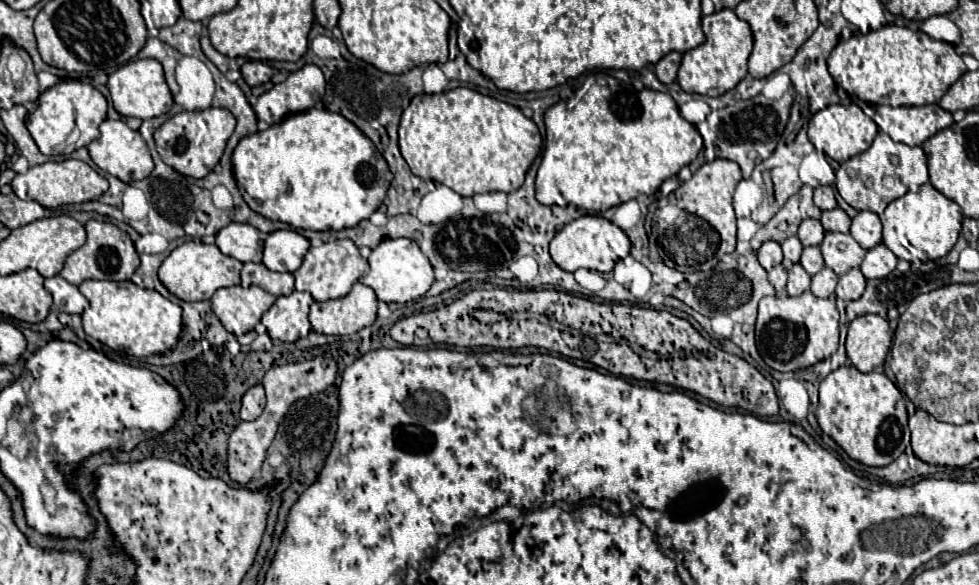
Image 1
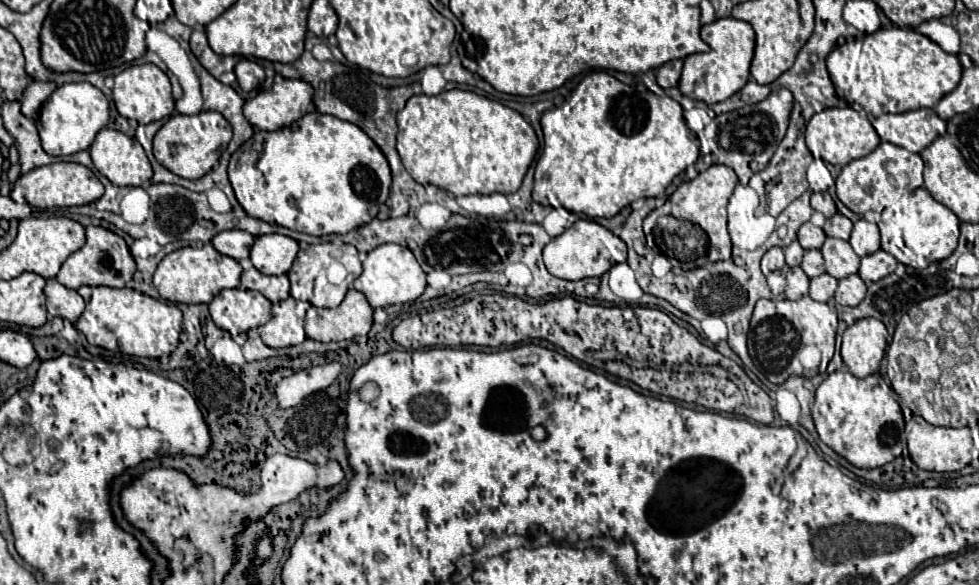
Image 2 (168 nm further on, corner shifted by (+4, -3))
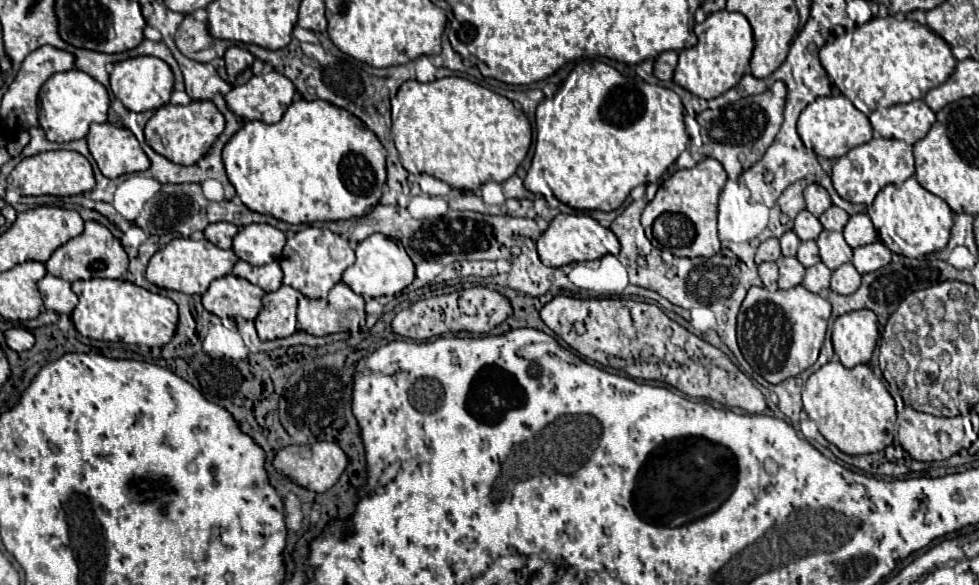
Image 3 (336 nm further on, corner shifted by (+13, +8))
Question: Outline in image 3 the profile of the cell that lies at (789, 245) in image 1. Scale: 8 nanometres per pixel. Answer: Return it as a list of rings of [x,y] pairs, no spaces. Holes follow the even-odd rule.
[[[788,230],[784,236],[780,236],[780,246],[782,246],[782,256],[796,256],[796,250],[798,250],[798,244],[800,244],[800,238]]]

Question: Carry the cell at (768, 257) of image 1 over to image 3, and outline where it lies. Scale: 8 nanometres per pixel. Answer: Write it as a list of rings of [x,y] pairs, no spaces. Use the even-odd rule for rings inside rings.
[[[768,238],[768,240],[764,240],[764,242],[758,246],[756,264],[776,262],[780,256],[782,256],[782,254],[780,254],[780,242],[778,242],[778,238]]]

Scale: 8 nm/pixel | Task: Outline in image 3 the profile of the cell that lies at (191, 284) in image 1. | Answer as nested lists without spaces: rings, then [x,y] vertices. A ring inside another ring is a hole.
[[[174,238],[150,258],[148,268],[146,268],[146,280],[156,284],[158,288],[178,290],[184,294],[204,294],[210,282],[230,274],[236,262],[238,262],[238,256],[232,250],[222,250],[210,244],[206,238],[202,240]]]

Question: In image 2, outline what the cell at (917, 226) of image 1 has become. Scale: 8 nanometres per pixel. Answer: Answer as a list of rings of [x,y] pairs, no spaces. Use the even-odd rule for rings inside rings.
[[[919,187],[887,205],[877,225],[881,229],[881,249],[891,253],[903,265],[915,265],[915,269],[925,269],[921,265],[947,259],[955,251],[959,239],[957,215],[937,203],[925,187]]]

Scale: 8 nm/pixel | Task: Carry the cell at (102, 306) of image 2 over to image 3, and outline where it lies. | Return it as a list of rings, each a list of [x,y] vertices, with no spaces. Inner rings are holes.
[[[92,278],[72,282],[72,290],[78,296],[78,306],[72,312],[72,322],[76,330],[94,340],[112,340],[126,344],[146,344],[164,346],[172,340],[178,324],[178,306],[162,294],[152,294],[146,288],[138,288],[124,280]]]

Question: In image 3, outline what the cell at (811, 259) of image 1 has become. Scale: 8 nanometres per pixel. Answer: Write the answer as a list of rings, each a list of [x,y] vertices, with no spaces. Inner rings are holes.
[[[808,240],[808,242],[802,242],[800,248],[798,248],[798,254],[796,258],[800,260],[802,266],[814,266],[816,262],[820,262],[820,256],[818,256],[818,246],[814,240]]]

